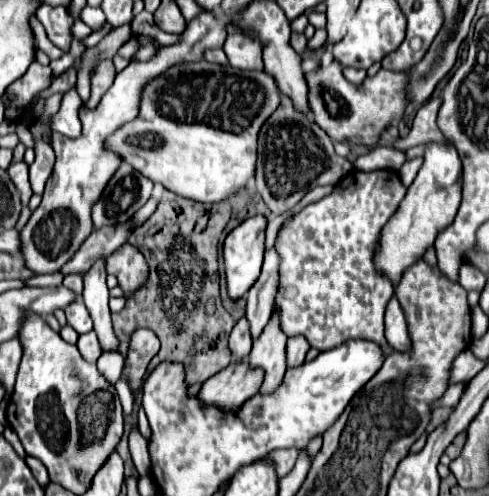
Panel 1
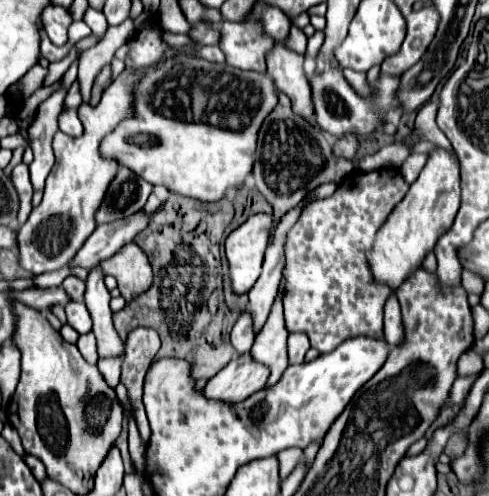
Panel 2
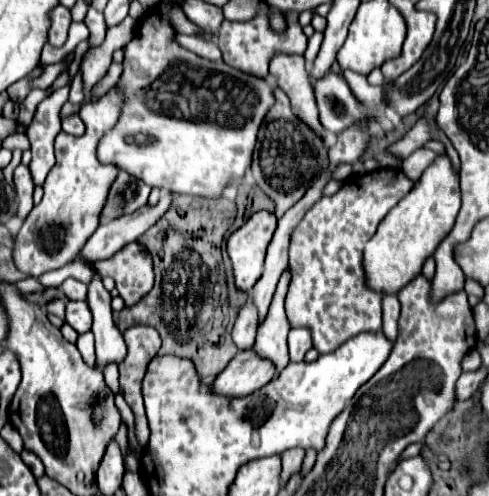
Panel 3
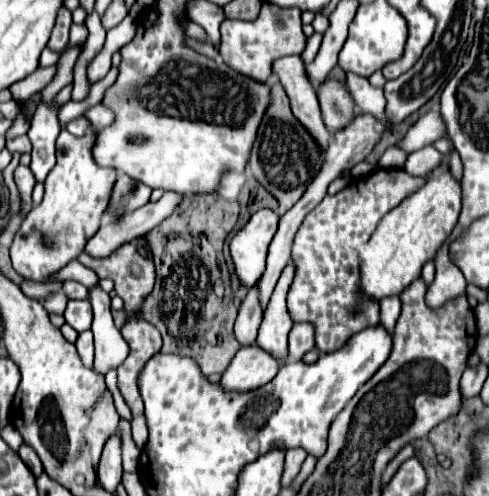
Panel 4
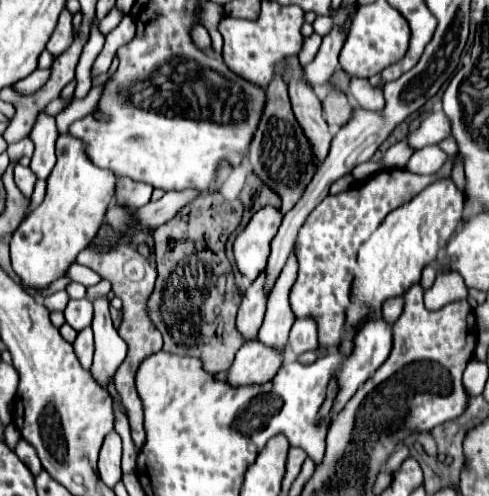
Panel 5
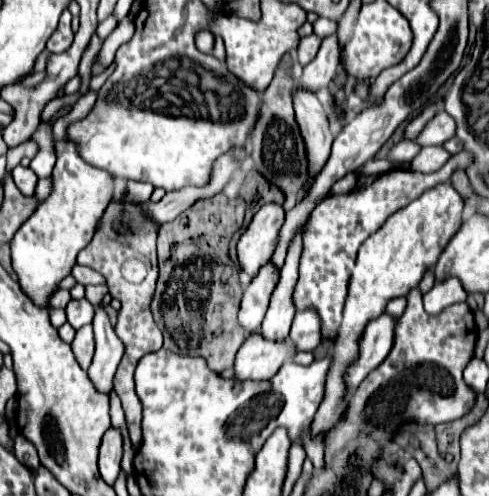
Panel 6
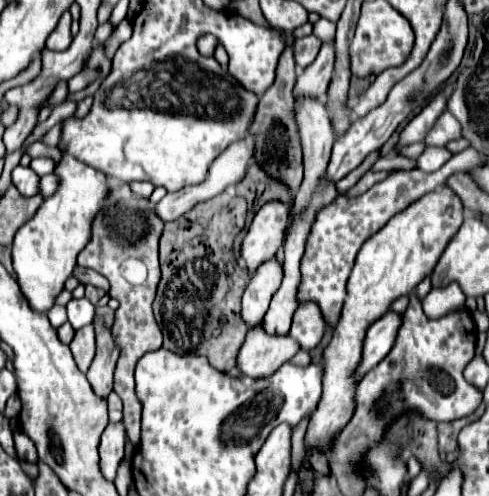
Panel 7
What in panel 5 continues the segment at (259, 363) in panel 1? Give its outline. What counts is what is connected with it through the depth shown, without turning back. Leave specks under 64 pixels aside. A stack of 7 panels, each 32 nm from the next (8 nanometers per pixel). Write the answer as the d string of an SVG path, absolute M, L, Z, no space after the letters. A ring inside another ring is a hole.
M290 254L284 272L280 274L276 286L270 292L266 316L258 332L258 340L270 348L284 350L288 344L288 332L294 324L292 310L288 308L288 292L296 280L296 258Z

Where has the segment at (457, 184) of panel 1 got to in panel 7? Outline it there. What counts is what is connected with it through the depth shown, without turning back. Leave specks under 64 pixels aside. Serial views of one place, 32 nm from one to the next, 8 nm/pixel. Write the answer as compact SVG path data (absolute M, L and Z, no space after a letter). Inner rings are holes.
M442 186L392 216L384 228L362 244L346 286L348 296L340 324L336 326L332 342L324 350L324 392L320 408L312 414L304 442L320 440L320 444L324 444L324 452L328 450L328 440L332 440L332 432L336 432L334 428L342 428L348 422L348 416L352 416L352 396L356 390L356 384L352 384L352 368L360 362L360 344L368 324L386 314L392 300L410 294L422 278L434 270L436 260L460 226L462 200L450 186Z

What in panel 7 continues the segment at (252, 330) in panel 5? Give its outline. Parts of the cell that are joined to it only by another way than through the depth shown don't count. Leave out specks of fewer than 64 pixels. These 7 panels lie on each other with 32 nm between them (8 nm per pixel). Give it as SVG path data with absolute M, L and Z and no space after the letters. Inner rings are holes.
M274 258L262 264L250 278L250 284L246 286L242 296L242 312L240 312L242 322L248 328L260 326L272 294L280 286L280 280L282 280L282 264L276 264Z

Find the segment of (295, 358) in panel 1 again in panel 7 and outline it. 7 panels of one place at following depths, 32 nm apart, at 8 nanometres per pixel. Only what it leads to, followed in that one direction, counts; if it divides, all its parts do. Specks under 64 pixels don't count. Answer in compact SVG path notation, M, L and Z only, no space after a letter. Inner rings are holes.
M304 304L294 314L290 336L300 344L302 350L312 350L320 344L324 334L324 320L320 320L320 308L316 304Z

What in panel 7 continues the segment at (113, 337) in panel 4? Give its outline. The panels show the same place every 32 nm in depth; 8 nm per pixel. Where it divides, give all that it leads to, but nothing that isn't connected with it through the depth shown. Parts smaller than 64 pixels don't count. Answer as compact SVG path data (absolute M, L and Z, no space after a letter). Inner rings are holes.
M104 318L94 320L94 330L96 330L96 356L86 376L98 396L108 396L112 392L112 376L116 360L120 356L120 346L114 340L112 330L110 326L106 326Z

